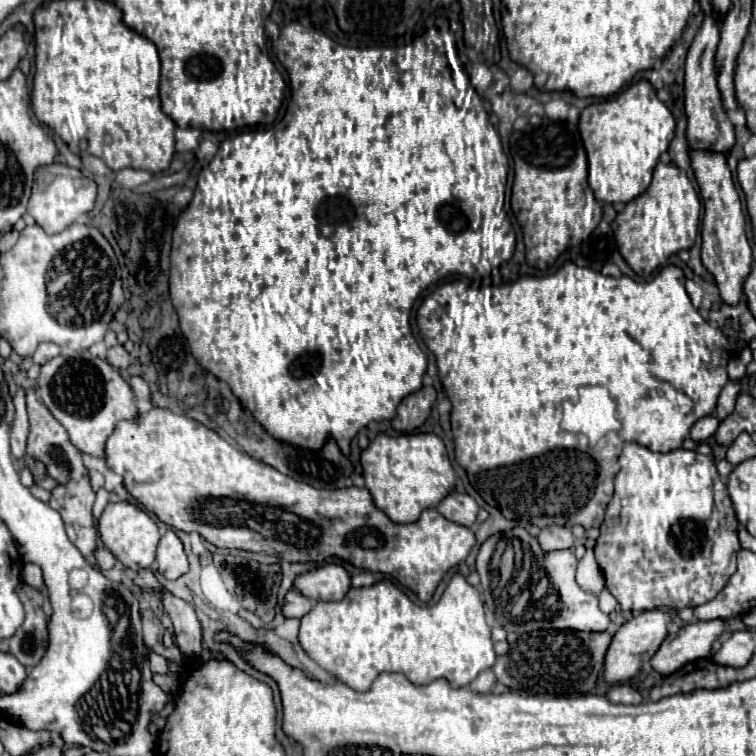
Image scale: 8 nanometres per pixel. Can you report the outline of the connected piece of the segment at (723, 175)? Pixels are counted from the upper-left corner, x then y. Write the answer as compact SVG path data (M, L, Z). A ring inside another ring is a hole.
M697 150L697 154L691 152L691 166L695 170L695 178L697 178L697 184L699 184L699 190L701 190L699 194L701 194L703 208L705 208L703 226L701 226L701 238L703 238L701 260L703 260L703 266L715 276L715 284L719 288L721 300L729 306L737 306L739 300L741 300L741 294L743 294L743 282L751 272L751 262L753 262L751 246L749 246L747 236L745 236L745 218L743 218L739 194L733 186L733 178L731 178L725 154L705 154L705 150Z

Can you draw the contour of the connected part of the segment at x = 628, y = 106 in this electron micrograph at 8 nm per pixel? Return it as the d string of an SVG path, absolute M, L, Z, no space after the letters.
M641 80L615 98L587 106L581 112L579 132L587 152L589 186L595 198L611 204L631 202L649 188L653 168L673 140L675 118L657 98L655 88Z

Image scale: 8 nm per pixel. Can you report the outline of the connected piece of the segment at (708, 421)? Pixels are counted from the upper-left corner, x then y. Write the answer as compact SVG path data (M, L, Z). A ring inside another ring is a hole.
M705 416L705 418L701 418L701 420L697 420L697 422L693 424L693 428L691 428L691 438L693 438L695 442L705 442L709 436L715 434L717 426L719 426L719 420L717 420L715 416Z

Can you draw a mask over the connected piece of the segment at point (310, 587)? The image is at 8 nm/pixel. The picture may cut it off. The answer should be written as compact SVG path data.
M325 564L295 578L295 588L309 600L343 600L351 588L347 570L339 564Z

